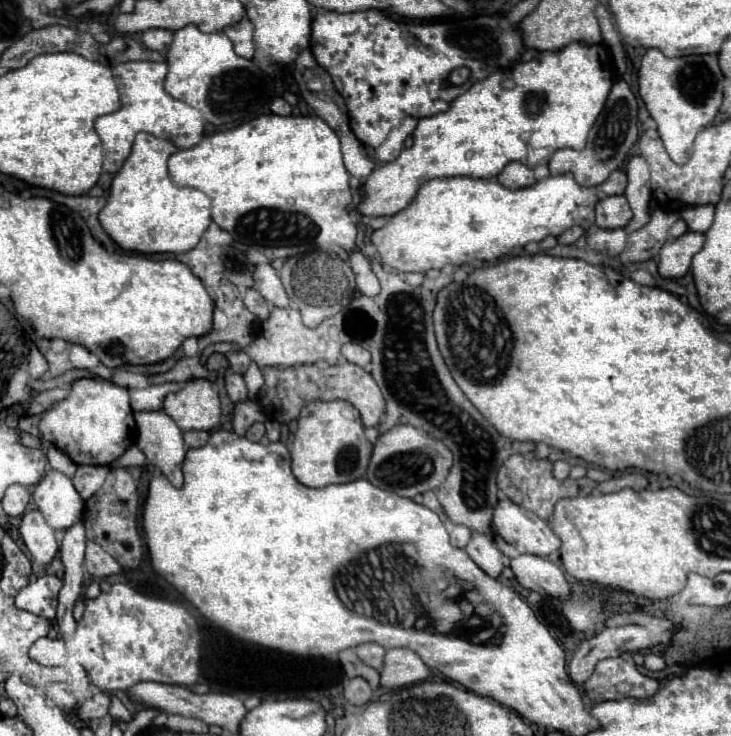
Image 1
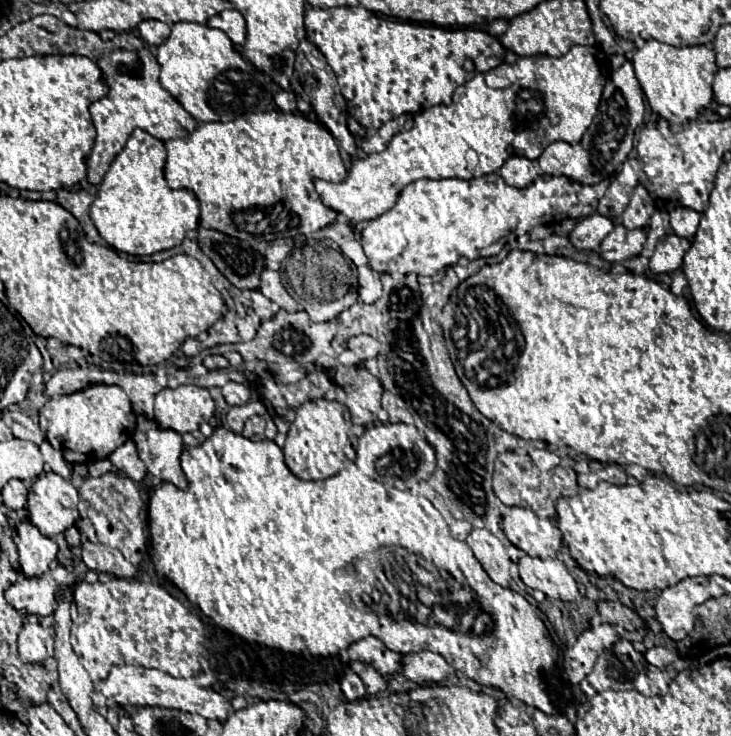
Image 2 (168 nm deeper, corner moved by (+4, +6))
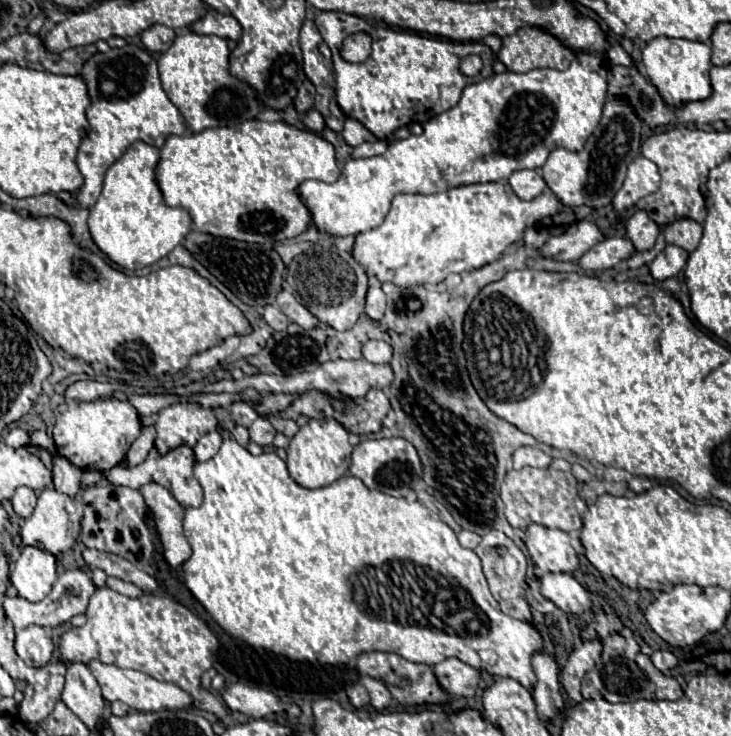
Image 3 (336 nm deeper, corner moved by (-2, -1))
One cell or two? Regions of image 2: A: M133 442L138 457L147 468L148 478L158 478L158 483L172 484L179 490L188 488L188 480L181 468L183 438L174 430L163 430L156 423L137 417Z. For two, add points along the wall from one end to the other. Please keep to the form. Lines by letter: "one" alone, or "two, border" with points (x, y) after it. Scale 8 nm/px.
A: one

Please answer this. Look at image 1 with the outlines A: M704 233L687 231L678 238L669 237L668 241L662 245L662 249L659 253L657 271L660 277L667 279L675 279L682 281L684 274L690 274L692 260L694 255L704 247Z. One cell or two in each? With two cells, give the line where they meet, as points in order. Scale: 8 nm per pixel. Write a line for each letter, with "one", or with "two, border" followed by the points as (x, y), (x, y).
A: one

